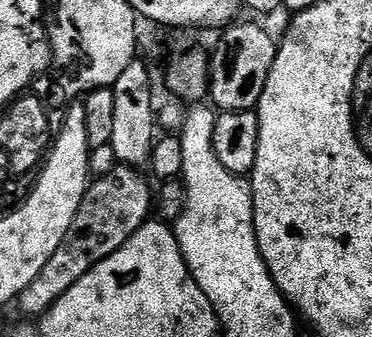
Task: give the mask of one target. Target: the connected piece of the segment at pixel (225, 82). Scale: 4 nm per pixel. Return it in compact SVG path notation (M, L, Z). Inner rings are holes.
M235 21L221 31L222 39L219 40L218 47L212 50L210 59L208 98L219 111L227 114L254 110L257 107L264 92L264 84L268 84L268 72L272 72L272 64L278 55L276 38L264 27L242 21Z

